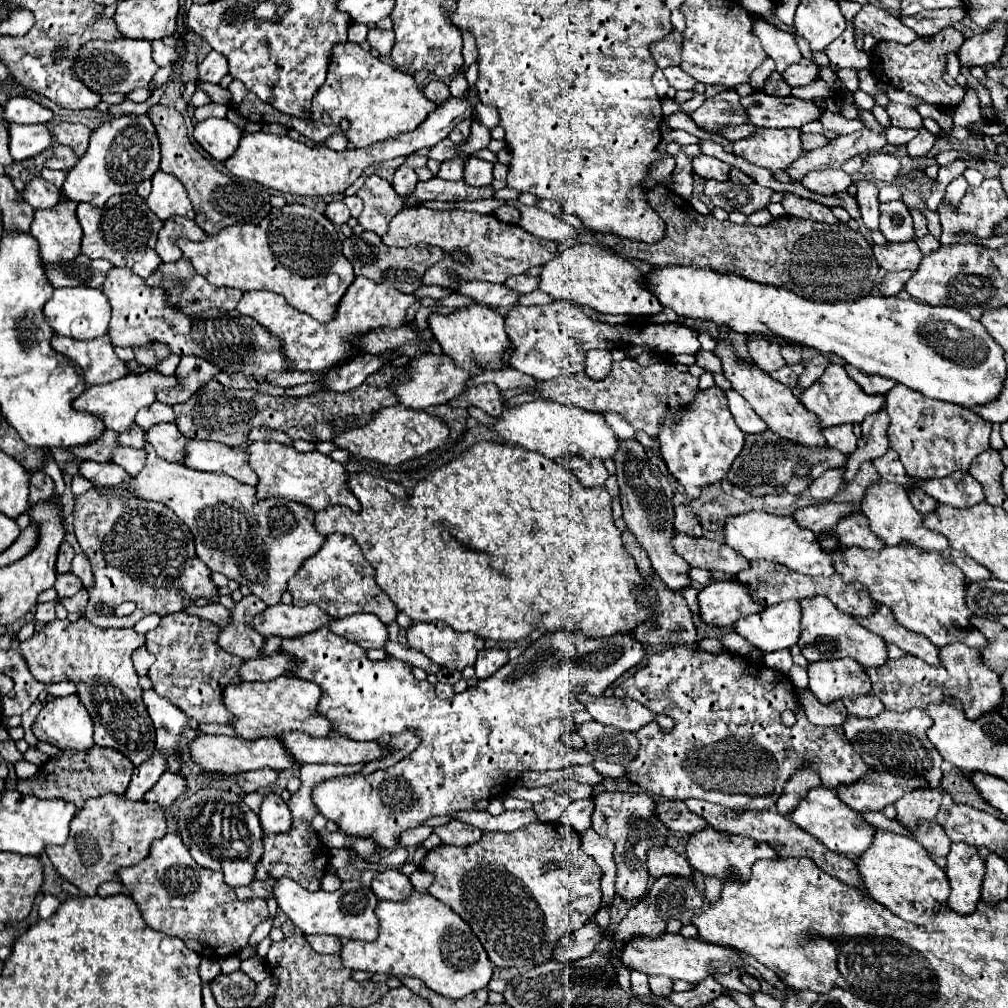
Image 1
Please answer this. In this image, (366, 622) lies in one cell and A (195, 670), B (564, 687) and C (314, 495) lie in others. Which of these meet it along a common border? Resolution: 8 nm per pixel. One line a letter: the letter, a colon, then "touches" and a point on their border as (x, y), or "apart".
A: apart
B: touches (346, 638)
C: apart

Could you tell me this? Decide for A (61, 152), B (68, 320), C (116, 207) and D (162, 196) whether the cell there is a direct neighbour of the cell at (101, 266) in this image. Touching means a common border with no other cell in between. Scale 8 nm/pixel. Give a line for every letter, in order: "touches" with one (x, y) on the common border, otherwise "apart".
A: apart
B: touches (79, 286)
C: touches (98, 258)
D: apart

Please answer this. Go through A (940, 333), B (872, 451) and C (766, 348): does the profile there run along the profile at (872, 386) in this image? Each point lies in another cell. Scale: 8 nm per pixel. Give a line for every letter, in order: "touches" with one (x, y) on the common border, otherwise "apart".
A: touches (871, 373)
B: apart
C: apart

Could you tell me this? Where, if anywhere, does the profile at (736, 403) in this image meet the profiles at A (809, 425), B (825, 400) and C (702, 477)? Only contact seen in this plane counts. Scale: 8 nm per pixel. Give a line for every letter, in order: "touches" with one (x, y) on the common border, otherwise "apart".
A: touches (751, 407)
B: apart
C: touches (733, 415)

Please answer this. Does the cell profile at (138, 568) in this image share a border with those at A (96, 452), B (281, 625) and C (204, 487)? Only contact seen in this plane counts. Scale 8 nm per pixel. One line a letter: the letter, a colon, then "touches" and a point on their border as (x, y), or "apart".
A: apart
B: apart
C: touches (183, 524)

